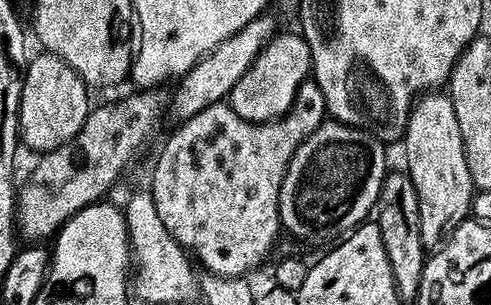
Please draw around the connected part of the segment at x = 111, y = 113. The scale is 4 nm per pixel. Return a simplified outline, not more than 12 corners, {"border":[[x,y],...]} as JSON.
{"border":[[170,100],[91,109],[16,198],[24,242],[55,237],[151,142]]}

